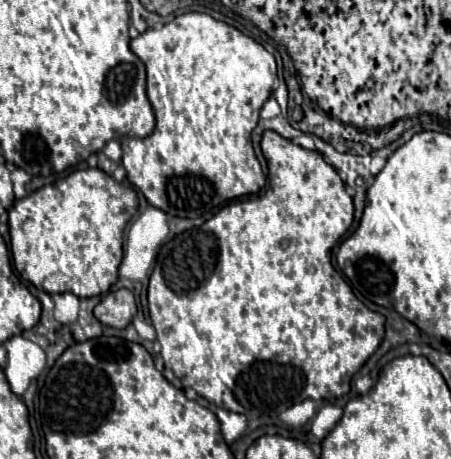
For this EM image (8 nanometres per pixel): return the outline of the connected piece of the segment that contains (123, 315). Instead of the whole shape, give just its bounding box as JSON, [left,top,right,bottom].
[95,289,137,329]

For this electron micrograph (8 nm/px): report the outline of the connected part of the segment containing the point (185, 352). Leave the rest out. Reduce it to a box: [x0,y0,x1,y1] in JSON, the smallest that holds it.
[149,131,385,419]

